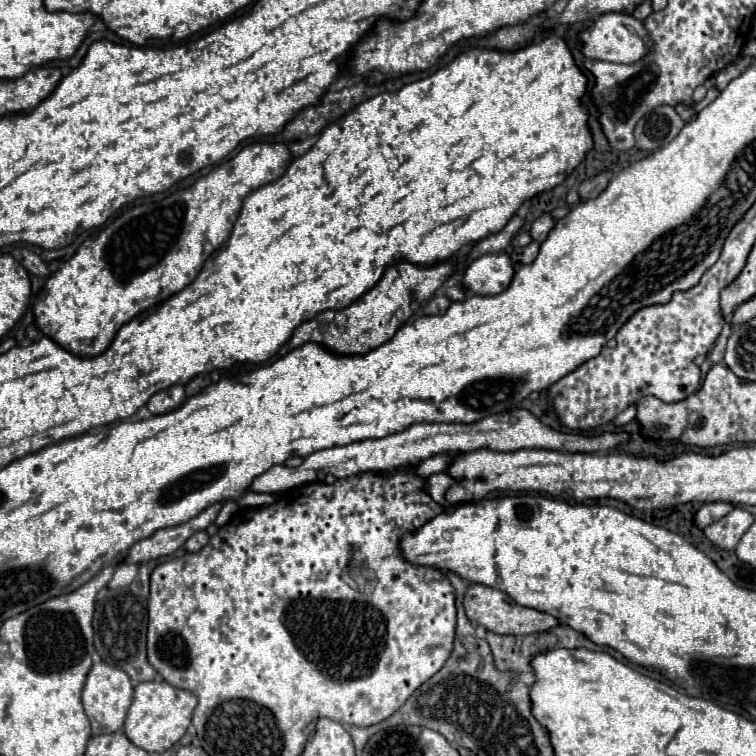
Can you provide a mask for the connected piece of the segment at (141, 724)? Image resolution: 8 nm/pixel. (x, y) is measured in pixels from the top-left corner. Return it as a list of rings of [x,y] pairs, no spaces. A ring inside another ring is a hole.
[[[139,683],[135,687],[133,703],[127,711],[123,733],[141,749],[147,753],[163,753],[171,749],[187,731],[191,725],[191,715],[197,705],[197,697],[191,691],[177,689],[169,683]]]

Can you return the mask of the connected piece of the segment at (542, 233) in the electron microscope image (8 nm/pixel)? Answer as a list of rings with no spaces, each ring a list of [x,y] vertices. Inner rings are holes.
[[[545,213],[545,215],[541,215],[539,219],[535,219],[535,223],[531,225],[531,237],[541,243],[541,241],[547,239],[547,235],[549,235],[549,231],[551,231],[553,227],[555,227],[553,215],[551,215],[551,213]]]

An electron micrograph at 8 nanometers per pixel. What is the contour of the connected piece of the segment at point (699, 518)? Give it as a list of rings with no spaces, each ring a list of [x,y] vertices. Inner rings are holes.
[[[717,501],[717,503],[705,503],[697,515],[695,515],[695,523],[697,527],[707,527],[715,521],[719,521],[721,517],[725,517],[729,511],[733,511],[733,505],[731,503],[723,503],[723,501]]]

